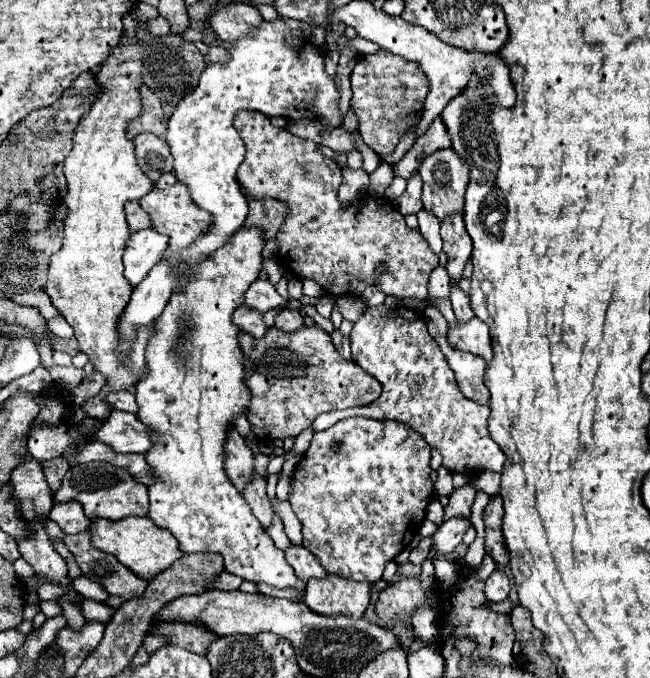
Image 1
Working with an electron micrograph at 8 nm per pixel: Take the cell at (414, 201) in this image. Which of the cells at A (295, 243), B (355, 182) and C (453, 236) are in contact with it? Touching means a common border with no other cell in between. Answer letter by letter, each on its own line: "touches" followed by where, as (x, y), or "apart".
A: touches (397, 209)
B: apart
C: apart

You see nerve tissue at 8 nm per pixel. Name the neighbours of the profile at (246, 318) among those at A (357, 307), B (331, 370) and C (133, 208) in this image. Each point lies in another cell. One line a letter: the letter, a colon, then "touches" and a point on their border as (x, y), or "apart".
A: apart
B: touches (254, 335)
C: apart

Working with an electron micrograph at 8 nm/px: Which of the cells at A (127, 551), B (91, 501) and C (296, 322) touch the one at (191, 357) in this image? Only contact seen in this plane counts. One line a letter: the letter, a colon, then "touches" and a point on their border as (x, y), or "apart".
A: touches (168, 530)
B: touches (148, 500)
C: apart

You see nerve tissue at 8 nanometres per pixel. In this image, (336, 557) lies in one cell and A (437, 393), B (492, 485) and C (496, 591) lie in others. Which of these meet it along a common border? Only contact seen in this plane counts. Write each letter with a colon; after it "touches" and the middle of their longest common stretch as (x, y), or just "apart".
A: touches (380, 420)
B: apart
C: apart

